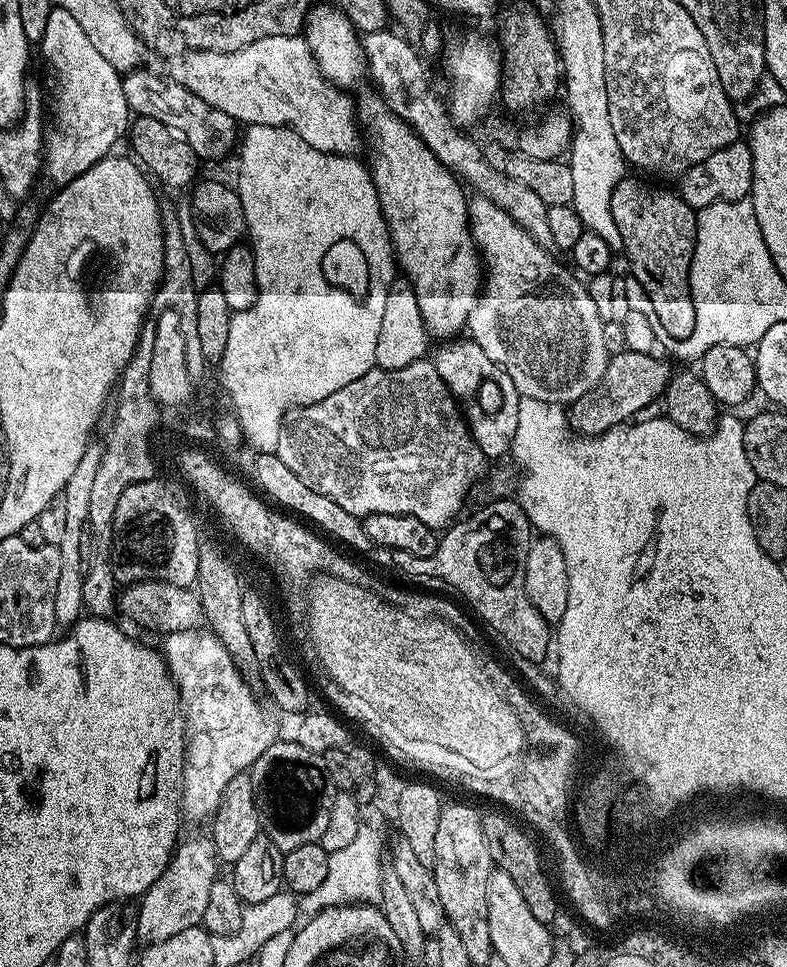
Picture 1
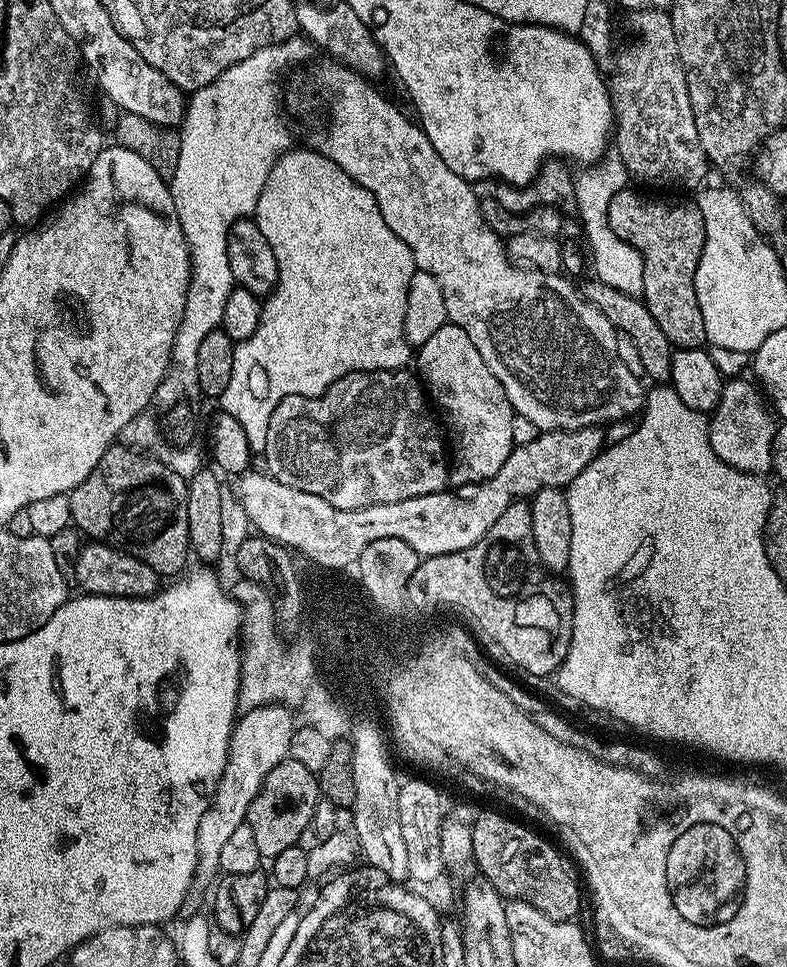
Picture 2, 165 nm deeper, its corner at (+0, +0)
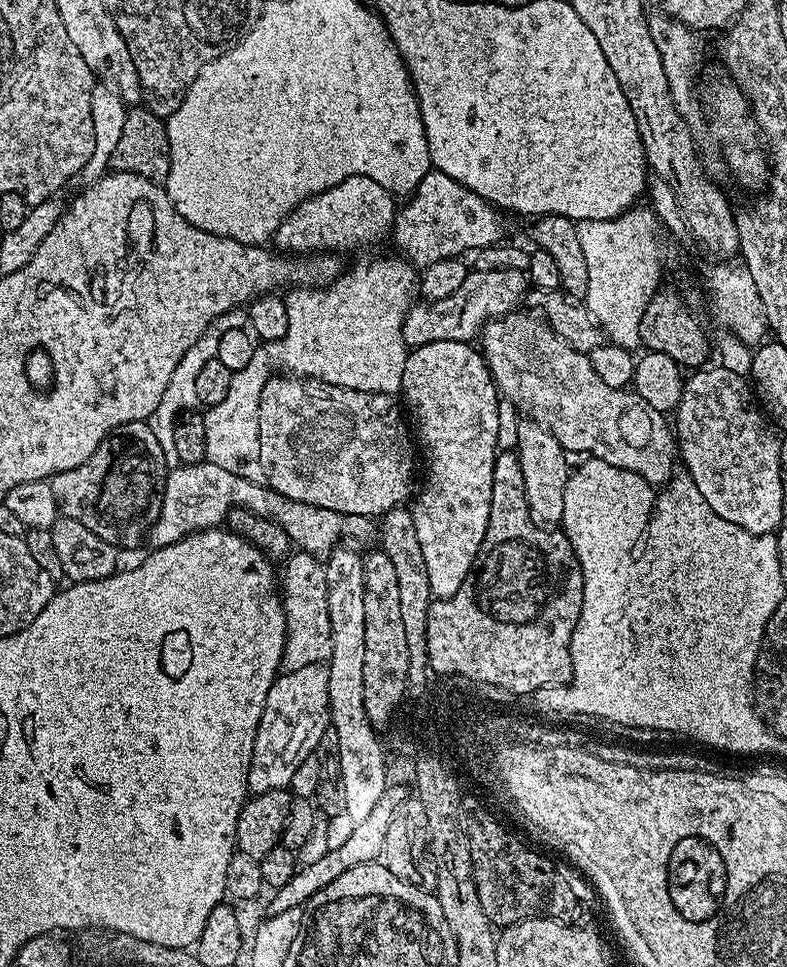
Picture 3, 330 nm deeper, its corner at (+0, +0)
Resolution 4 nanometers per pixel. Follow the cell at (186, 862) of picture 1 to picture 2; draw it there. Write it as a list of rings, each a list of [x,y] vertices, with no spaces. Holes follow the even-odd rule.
[[[283,704],[258,706],[254,710],[244,712],[232,725],[232,737],[228,747],[226,766],[222,770],[222,778],[218,782],[215,794],[210,797],[208,812],[202,814],[202,822],[198,822],[198,842],[196,843],[197,877],[217,875],[222,846],[226,846],[230,834],[234,834],[234,830],[238,830],[238,826],[242,826],[247,821],[250,806],[254,802],[258,790],[262,790],[262,782],[266,782],[266,774],[270,774],[270,770],[274,770],[274,766],[278,766],[278,762],[289,759],[291,736],[296,732],[297,727],[298,720],[293,709]]]

